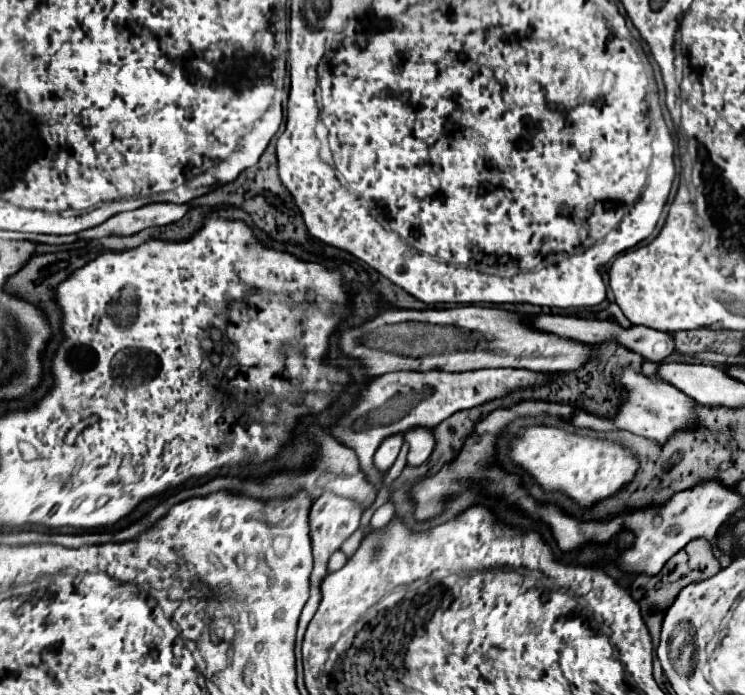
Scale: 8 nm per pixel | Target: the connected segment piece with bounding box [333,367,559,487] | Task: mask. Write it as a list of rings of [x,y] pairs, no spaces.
[[[497,367],[497,369],[479,369],[479,371],[463,371],[463,373],[447,373],[447,371],[397,371],[387,373],[371,381],[367,391],[361,395],[359,403],[337,423],[333,435],[343,445],[351,447],[357,455],[367,479],[375,485],[383,485],[385,473],[381,473],[375,463],[373,455],[379,443],[393,435],[405,433],[411,427],[435,427],[449,415],[483,405],[487,401],[505,397],[517,389],[537,387],[543,383],[555,383],[559,373],[539,373],[529,369],[511,369],[511,367]]]

